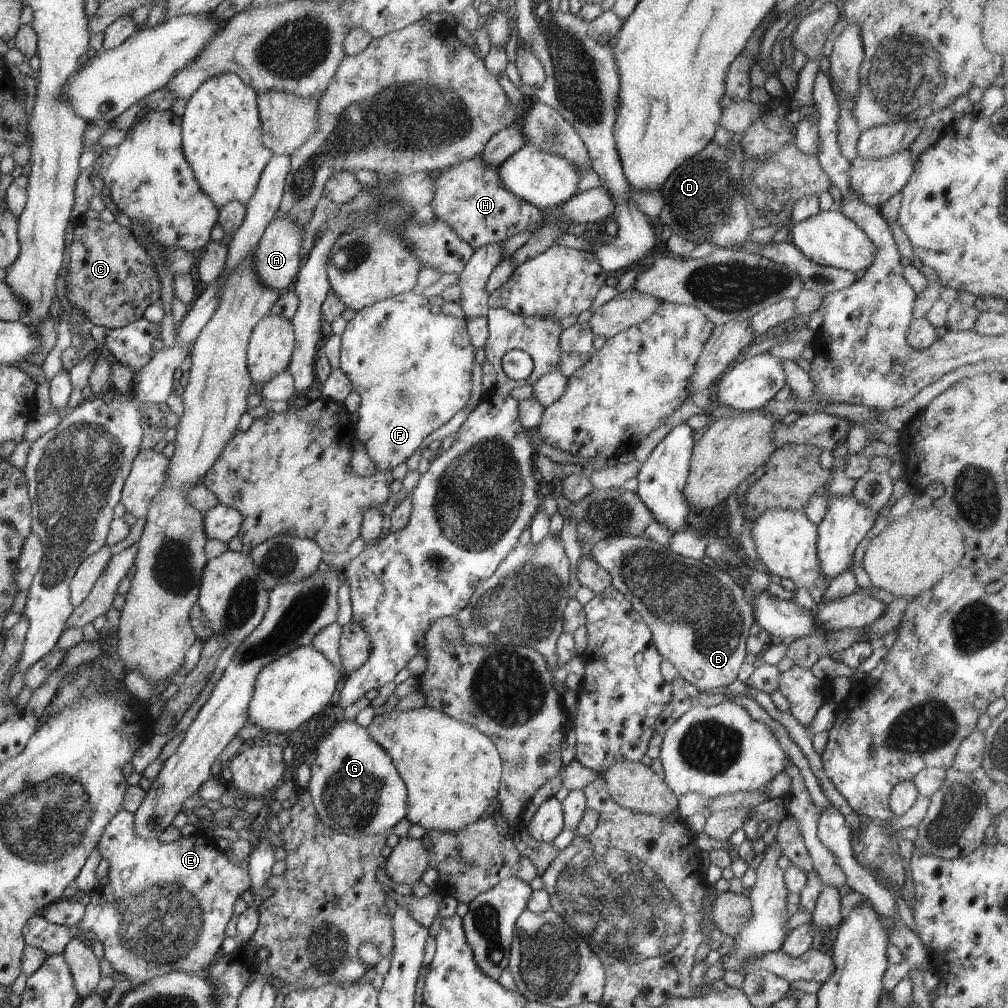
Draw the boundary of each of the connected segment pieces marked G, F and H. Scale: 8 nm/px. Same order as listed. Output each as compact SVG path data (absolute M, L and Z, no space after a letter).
M342 720L342 722L336 722L334 728L320 740L320 745L315 748L318 756L316 760L312 762L311 768L311 780L309 781L309 794L312 796L314 807L316 808L318 817L322 820L325 826L328 826L331 830L344 834L350 837L378 835L380 833L388 832L388 829L394 828L402 819L406 818L406 812L408 812L408 792L402 778L398 775L392 760L388 757L388 754L384 752L382 748L370 737L366 728L358 725L356 722L349 722L348 720Z
M410 291L362 308L342 334L340 369L361 398L355 437L367 450L378 471L404 464L435 430L463 410L472 393L472 369L477 349L472 346L466 318L432 314L426 296Z
M482 154L438 173L434 186L431 206L435 217L448 224L474 251L490 244L502 245L521 232L534 233L546 218L546 211L508 192L500 183L498 168L484 164Z

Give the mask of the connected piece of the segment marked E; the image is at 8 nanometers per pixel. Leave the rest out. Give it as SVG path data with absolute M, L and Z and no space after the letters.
M121 811L119 815L115 817L103 833L102 839L99 841L98 852L100 852L103 859L109 863L109 877L108 884L101 886L91 892L90 903L86 906L86 914L82 918L82 922L75 927L64 927L62 925L56 925L52 922L48 922L44 916L32 916L27 923L27 926L23 928L23 936L25 937L26 944L34 946L39 950L42 950L47 955L63 954L66 944L70 942L72 938L88 936L93 941L100 941L104 945L105 959L110 962L110 965L114 968L115 972L125 974L132 980L140 980L140 982L147 983L148 980L154 980L158 976L166 975L173 971L181 971L187 974L203 974L208 971L208 966L214 962L216 954L220 952L220 944L224 942L224 930L226 930L226 924L230 922L230 918L234 916L234 902L242 896L242 892L250 889L250 876L246 872L247 865L242 868L244 872L240 872L238 863L230 862L230 858L226 858L228 853L224 852L222 848L216 844L216 839L208 837L204 833L190 834L189 838L181 838L176 842L170 844L160 842L157 839L146 839L140 837L135 830L135 814Z

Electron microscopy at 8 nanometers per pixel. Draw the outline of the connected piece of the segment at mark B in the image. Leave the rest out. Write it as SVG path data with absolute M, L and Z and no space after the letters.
M618 535L610 536L596 542L592 547L591 558L606 572L608 572L611 578L611 585L615 590L618 590L621 594L625 594L626 599L631 603L632 609L643 619L645 624L648 624L648 628L652 632L652 641L654 646L660 655L669 662L674 664L676 671L681 678L684 678L686 682L696 686L701 690L714 690L714 688L727 688L730 687L738 678L739 671L742 669L745 663L747 639L749 638L750 628L755 621L753 608L751 604L748 604L746 596L744 596L743 587L739 586L732 576L724 570L719 570L713 563L706 561L693 560L687 557L679 556L670 550L669 547L659 546L656 542L642 538L640 536L632 535Z

